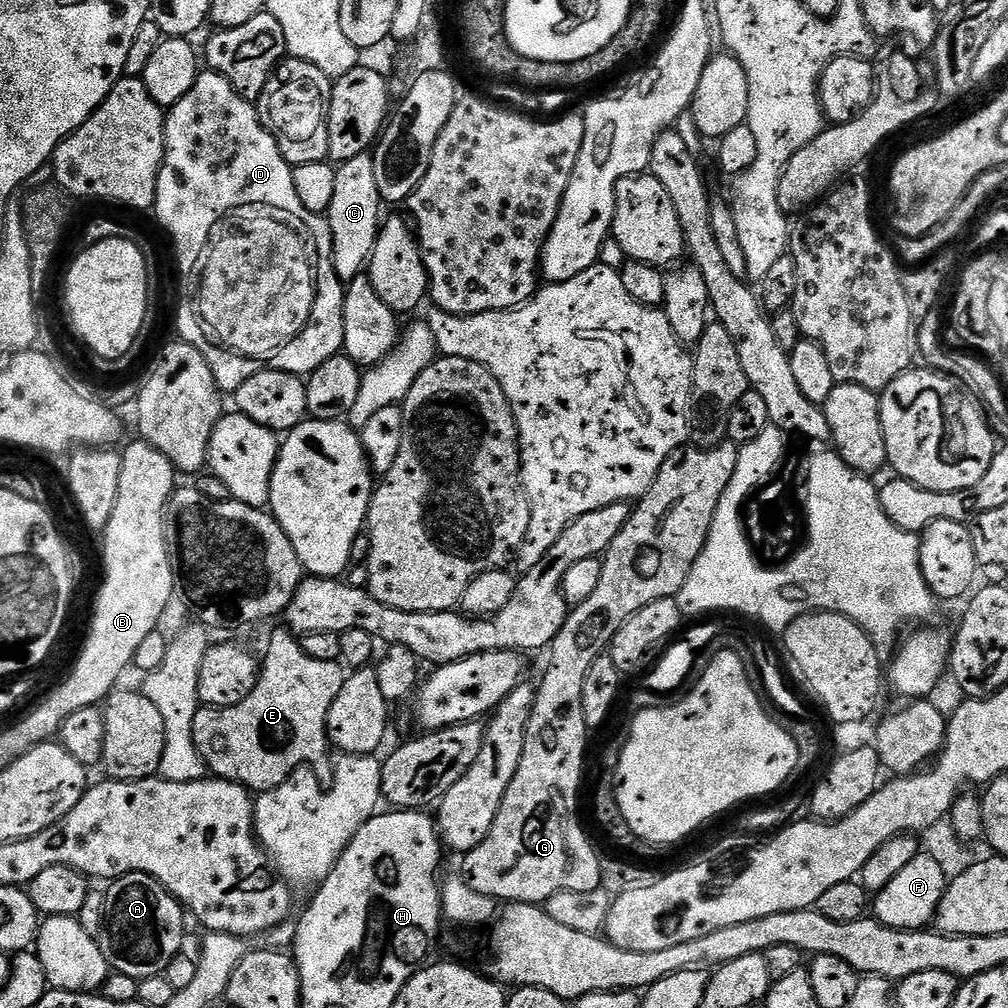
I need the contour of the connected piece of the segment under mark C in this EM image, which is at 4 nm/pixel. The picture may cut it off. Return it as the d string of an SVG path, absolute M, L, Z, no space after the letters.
M371 155L350 158L336 168L334 198L326 213L332 235L332 265L342 282L358 278L367 269L374 254L374 242L382 223L382 201L378 194L378 182L374 178L374 162Z

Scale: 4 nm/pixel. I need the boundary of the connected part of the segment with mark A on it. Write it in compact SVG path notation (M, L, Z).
M131 872L111 881L104 892L104 926L98 937L109 969L137 981L165 975L183 949L184 916L180 901L153 876Z

